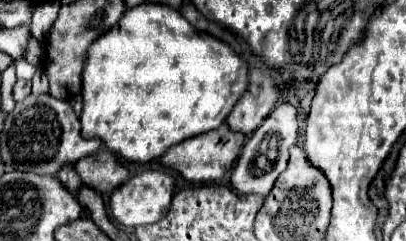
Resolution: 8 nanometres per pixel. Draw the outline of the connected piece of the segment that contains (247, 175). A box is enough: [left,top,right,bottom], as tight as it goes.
[231,102,299,198]

